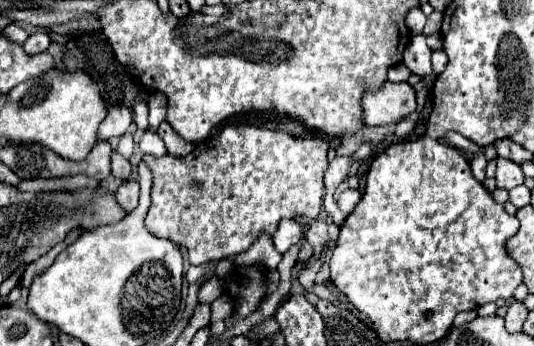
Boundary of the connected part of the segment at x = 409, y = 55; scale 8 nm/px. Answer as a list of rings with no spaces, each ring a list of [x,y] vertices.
[[[414,35],[414,37],[410,39],[406,51],[404,51],[404,61],[402,61],[412,73],[416,73],[416,75],[420,75],[420,77],[426,77],[428,85],[436,79],[434,73],[432,73],[430,55],[432,55],[432,51],[430,51],[430,47],[426,45],[426,37],[424,37],[424,35]]]

